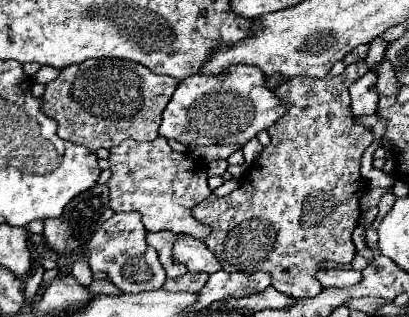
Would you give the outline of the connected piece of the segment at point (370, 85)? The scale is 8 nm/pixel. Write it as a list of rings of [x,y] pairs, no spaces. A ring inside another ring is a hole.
[[[368,70],[362,78],[358,78],[348,90],[352,98],[352,112],[354,116],[362,114],[374,114],[378,112],[378,90],[376,90],[376,72]]]

